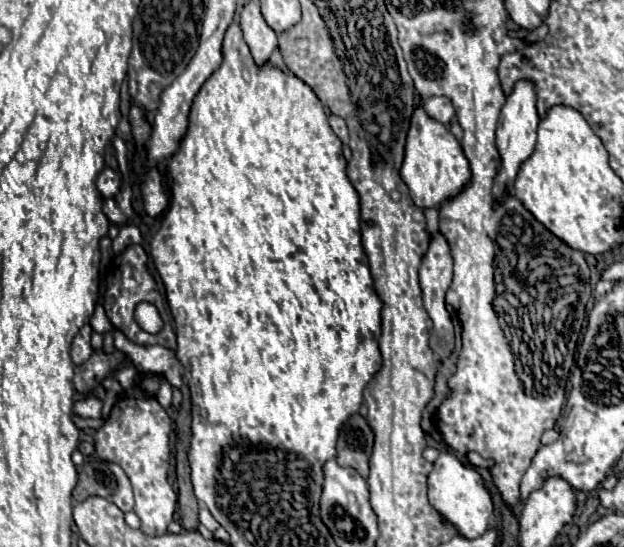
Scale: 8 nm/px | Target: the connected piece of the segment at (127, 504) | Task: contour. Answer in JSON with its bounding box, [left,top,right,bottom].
[105,461,135,513]

